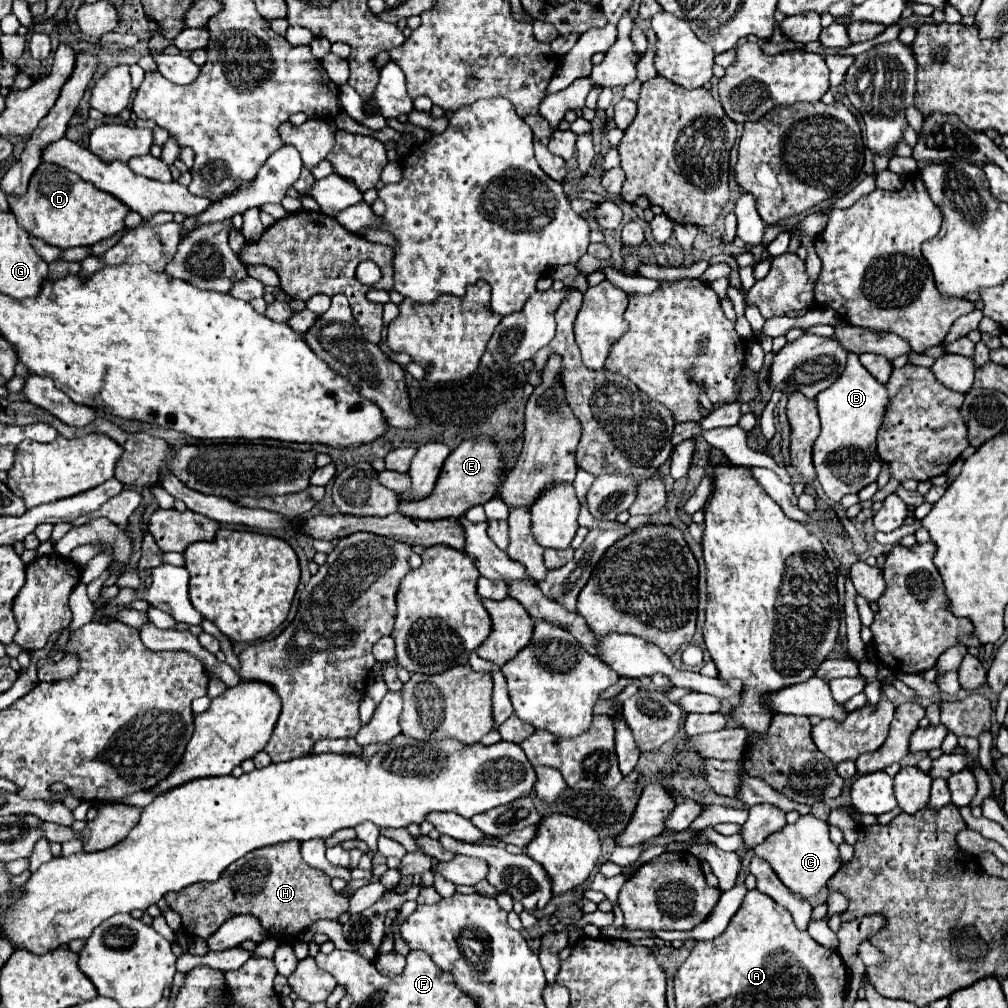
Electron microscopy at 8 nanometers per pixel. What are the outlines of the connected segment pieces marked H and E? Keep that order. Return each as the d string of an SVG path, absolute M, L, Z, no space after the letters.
M297 840L273 844L273 848L257 848L245 860L237 860L217 884L191 884L181 892L169 892L165 900L181 916L185 932L203 940L215 934L223 922L239 914L257 916L263 928L275 938L299 936L315 920L337 920L349 908L349 900L331 888L331 878L323 870L311 868L301 858L299 848L301 842Z
M479 436L473 440L463 440L451 456L445 460L445 466L441 470L441 476L435 484L433 494L427 500L419 502L405 502L399 504L399 512L421 518L421 520L437 520L437 518L459 518L469 508L477 504L489 502L497 494L499 476L505 472L503 452L497 448L493 440L487 440L487 436Z

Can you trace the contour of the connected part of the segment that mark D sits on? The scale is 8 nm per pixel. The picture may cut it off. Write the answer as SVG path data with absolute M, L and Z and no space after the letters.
M39 164L33 172L29 190L25 196L7 196L11 212L31 236L45 240L57 248L93 246L101 240L111 238L115 232L125 228L123 218L129 212L121 200L93 188L93 184L81 180L77 174L57 164Z

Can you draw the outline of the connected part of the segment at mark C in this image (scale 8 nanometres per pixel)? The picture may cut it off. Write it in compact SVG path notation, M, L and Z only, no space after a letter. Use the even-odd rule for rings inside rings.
M813 814L801 816L795 824L787 824L785 828L781 828L781 832L773 832L773 836L769 836L763 844L753 848L753 854L769 862L769 866L773 868L773 872L777 872L781 882L789 890L801 894L803 898L815 896L821 888L827 886L829 878L841 868L839 850L829 840L827 822L815 818Z

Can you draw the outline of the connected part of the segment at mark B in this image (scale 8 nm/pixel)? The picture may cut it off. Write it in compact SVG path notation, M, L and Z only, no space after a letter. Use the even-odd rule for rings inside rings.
M857 354L849 356L845 372L823 392L817 394L821 434L813 446L813 464L823 492L839 502L845 494L857 494L871 482L877 482L881 458L877 456L877 434L889 410L887 388L877 382L859 362Z

